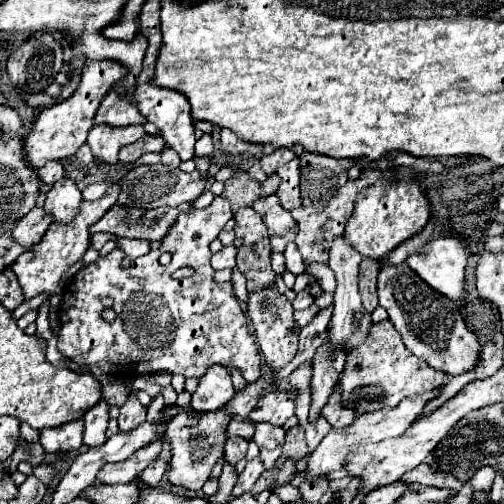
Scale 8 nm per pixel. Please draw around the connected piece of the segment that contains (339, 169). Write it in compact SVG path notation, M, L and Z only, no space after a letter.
M300 154L302 174L300 174L300 190L302 190L302 206L322 206L326 204L338 188L342 188L348 180L346 170L354 164L350 158L328 158L324 154Z

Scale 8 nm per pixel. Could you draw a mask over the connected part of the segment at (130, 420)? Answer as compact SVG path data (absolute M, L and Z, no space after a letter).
M134 390L128 392L126 402L120 406L120 416L118 416L118 426L120 430L130 430L132 426L138 426L140 422L146 420L146 408L138 402L138 396Z

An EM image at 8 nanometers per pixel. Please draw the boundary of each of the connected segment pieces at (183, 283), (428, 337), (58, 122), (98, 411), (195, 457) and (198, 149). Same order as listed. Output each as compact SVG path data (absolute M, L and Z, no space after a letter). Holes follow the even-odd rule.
M216 196L210 206L196 210L190 208L186 212L180 212L176 224L166 236L166 242L162 242L160 248L150 250L146 256L140 256L130 262L130 266L124 266L124 254L114 248L108 256L100 256L98 262L84 266L74 278L72 278L72 290L70 296L64 298L64 308L60 314L60 332L58 332L58 352L76 364L82 366L98 366L104 374L112 376L138 376L138 374L154 374L160 370L166 370L170 374L182 374L182 376L200 376L210 364L222 364L222 366L234 366L242 372L246 382L254 382L260 376L260 352L254 342L254 338L248 332L246 316L234 296L232 282L216 282L214 270L210 266L210 242L218 238L224 224L232 218L230 202L222 196ZM162 252L170 252L174 260L168 266L162 266L158 262ZM192 266L196 272L190 278L174 280L172 274L182 268ZM106 308L112 308L116 312L116 318L112 322L102 318L102 312Z
M386 264L380 270L378 298L380 298L380 306L386 308L388 318L392 320L392 324L402 336L402 342L412 354L424 358L432 368L452 376L474 368L478 360L480 344L478 338L466 328L458 312L458 306L450 298L434 292L408 264L400 264L400 266Z
M100 60L100 62L86 62L82 68L80 84L74 90L74 94L62 102L56 102L50 108L44 108L36 122L34 128L24 136L24 160L32 168L42 168L50 160L66 160L76 154L76 150L86 142L88 130L92 128L92 118L96 114L96 106L100 104L100 98L112 88L112 84L118 82L118 78L124 76L124 66L112 60Z
M100 400L96 406L92 406L84 414L84 444L86 446L104 444L108 420L110 420L108 410L110 410L110 404L106 400Z
M220 406L218 410L210 410L210 412L200 412L200 414L190 414L186 408L182 408L172 418L164 434L164 440L168 440L172 448L172 460L170 460L170 472L168 472L168 480L172 484L184 486L190 490L202 488L214 464L224 454L230 420L232 420L232 414L226 410L226 406Z
M204 134L200 140L196 140L196 146L194 146L194 156L210 156L212 154L212 138L210 134Z

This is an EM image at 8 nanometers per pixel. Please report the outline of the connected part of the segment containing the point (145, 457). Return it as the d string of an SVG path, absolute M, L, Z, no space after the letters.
M162 440L150 442L140 452L132 454L132 458L124 462L114 462L100 468L100 474L96 476L96 482L100 484L128 484L132 482L150 462L154 462L162 452Z

